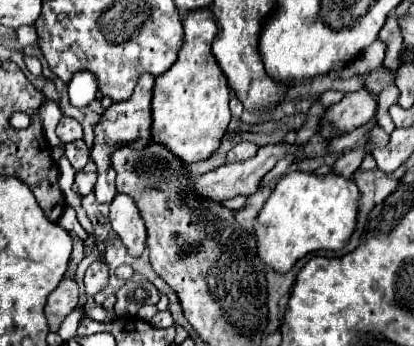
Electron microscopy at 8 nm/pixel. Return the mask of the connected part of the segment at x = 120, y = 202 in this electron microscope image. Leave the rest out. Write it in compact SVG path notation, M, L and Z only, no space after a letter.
M117 195L111 203L111 227L121 237L123 245L133 257L141 257L145 249L147 231L137 205L127 195Z

